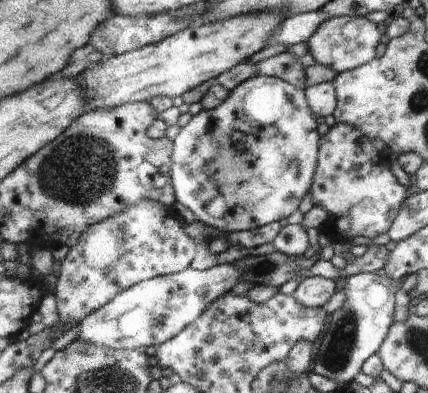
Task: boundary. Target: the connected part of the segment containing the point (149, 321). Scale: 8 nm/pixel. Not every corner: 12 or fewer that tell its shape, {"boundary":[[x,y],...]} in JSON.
{"boundary":[[232,263],[144,280],[78,324],[114,350],[158,347],[231,292]]}

